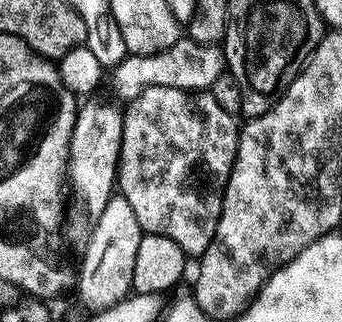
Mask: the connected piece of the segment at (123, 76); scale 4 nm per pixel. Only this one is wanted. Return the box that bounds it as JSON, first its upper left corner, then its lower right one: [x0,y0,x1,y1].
[112,39,224,103]

